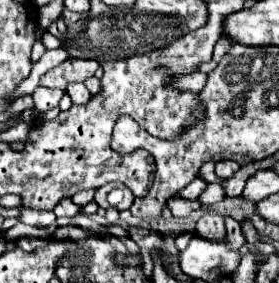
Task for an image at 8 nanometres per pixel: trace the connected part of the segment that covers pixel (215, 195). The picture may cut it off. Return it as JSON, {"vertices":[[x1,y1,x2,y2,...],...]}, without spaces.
{"vertices":[[210,185,202,195,200,195,200,203,204,203,206,207,216,203,216,201,222,201,224,199,224,189,220,185]]}

